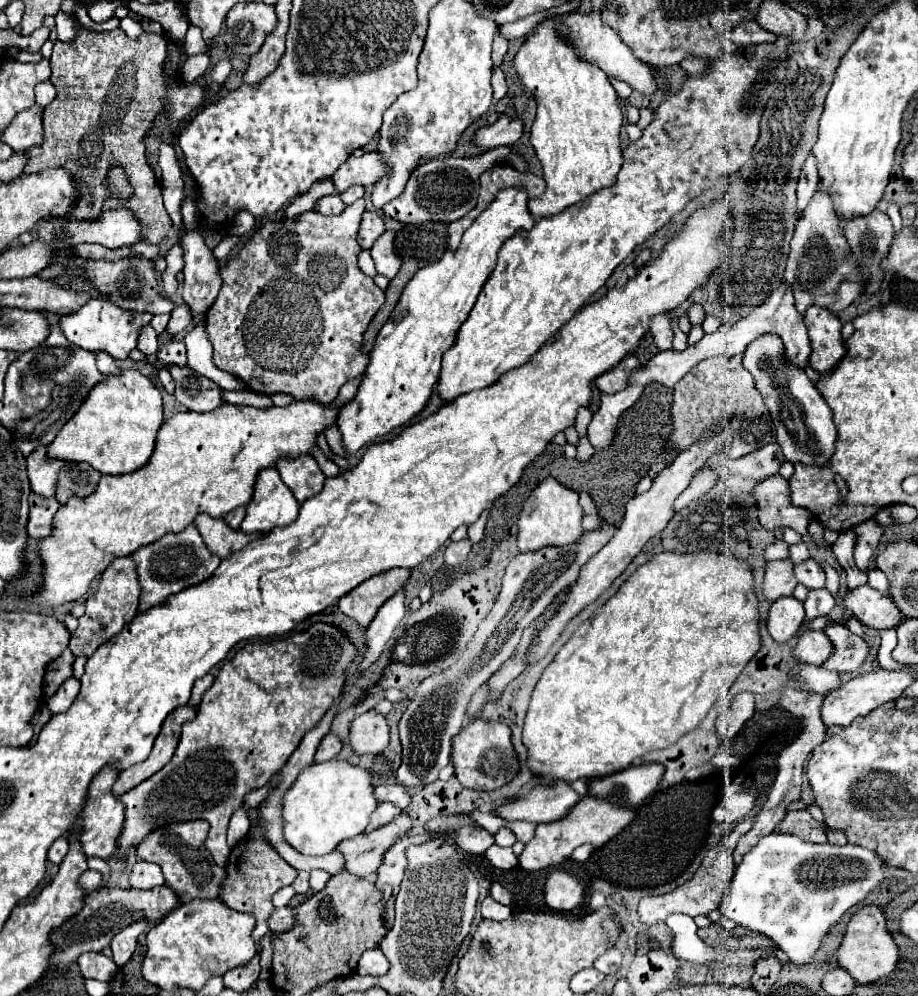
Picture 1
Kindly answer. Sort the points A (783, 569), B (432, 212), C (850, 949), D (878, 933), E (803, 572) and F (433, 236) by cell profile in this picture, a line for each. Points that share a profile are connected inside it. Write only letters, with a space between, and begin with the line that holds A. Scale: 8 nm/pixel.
A
B
C D
E
F

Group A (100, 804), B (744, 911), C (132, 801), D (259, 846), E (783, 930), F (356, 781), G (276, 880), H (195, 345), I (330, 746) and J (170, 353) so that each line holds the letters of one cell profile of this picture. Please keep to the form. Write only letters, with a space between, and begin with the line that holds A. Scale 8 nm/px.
A
B E
C
D G
F
H
I
J

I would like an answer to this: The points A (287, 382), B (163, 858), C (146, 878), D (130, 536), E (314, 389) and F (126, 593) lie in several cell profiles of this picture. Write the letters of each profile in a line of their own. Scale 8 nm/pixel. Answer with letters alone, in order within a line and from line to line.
A E
B
C
D
F

